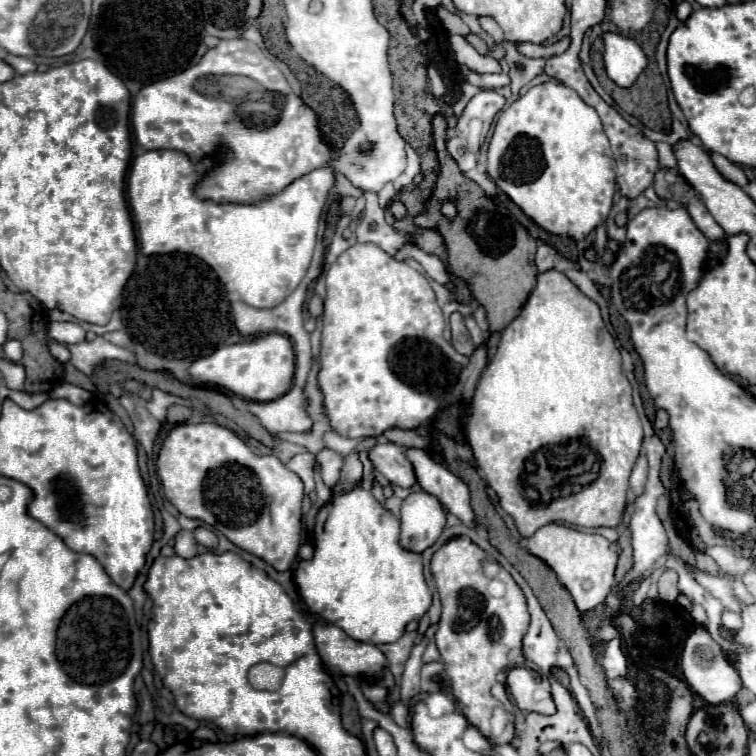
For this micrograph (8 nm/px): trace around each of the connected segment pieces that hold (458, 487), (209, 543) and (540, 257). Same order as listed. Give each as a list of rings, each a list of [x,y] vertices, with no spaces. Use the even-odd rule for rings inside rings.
[[[409,447],[409,449],[405,449],[405,455],[413,465],[419,487],[423,491],[439,497],[441,503],[453,515],[457,515],[467,527],[475,527],[477,521],[475,521],[475,513],[471,509],[467,485],[459,477],[455,477],[451,471],[447,471],[443,465],[435,463],[423,449]]]
[[[197,527],[195,529],[195,539],[197,539],[197,543],[201,543],[207,549],[215,549],[215,545],[217,545],[217,535],[207,527]]]
[[[541,243],[539,249],[537,249],[537,255],[535,255],[535,263],[537,263],[539,273],[551,269],[551,267],[555,265],[555,259],[557,259],[557,257],[559,257],[559,253],[555,251],[553,245],[549,245],[549,243]]]

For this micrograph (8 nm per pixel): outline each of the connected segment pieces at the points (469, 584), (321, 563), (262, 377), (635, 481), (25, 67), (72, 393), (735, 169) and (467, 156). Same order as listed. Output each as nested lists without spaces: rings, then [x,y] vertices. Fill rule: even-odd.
[[[465,535],[447,541],[439,551],[433,553],[431,573],[443,605],[435,641],[461,713],[471,725],[489,737],[493,745],[499,745],[511,741],[513,733],[501,733],[499,737],[493,737],[491,733],[493,709],[501,705],[491,695],[491,687],[499,671],[527,663],[521,653],[521,639],[529,629],[529,613],[525,595],[513,577],[505,569],[497,573],[495,579],[485,577],[481,567],[483,559],[485,553]],[[493,583],[499,583],[499,593],[493,591]]]
[[[353,487],[353,491],[335,495],[331,501],[327,501],[319,511],[313,529],[315,555],[309,561],[299,561],[295,569],[299,595],[307,607],[317,609],[317,615],[341,627],[349,637],[357,641],[375,645],[397,641],[403,635],[405,625],[413,619],[419,621],[431,605],[431,591],[423,577],[421,555],[401,547],[401,541],[397,539],[399,531],[399,521],[387,509],[383,509],[369,491],[361,487]]]
[[[271,333],[257,337],[251,343],[235,343],[221,347],[213,351],[209,357],[197,359],[189,371],[199,383],[217,385],[221,389],[227,389],[231,393],[237,393],[253,401],[271,401],[283,395],[291,385],[291,377],[295,371],[293,347],[285,335]]]
[[[641,451],[635,469],[631,473],[631,497],[637,497],[641,493],[645,481],[647,481],[647,463],[645,463],[645,451]]]
[[[5,55],[5,61],[19,73],[19,75],[25,75],[25,73],[31,73],[31,71],[37,71],[37,65],[27,59],[27,57],[17,57],[17,55]]]
[[[67,381],[59,383],[49,395],[51,395],[51,397],[63,397],[63,399],[69,399],[69,401],[75,403],[75,405],[85,405],[85,403],[91,401],[91,397],[93,397],[93,393],[81,389],[81,387],[77,387],[77,385],[73,385],[73,383],[67,383]]]
[[[711,153],[711,159],[713,159],[715,167],[721,171],[721,175],[723,175],[725,179],[737,183],[737,185],[743,187],[743,189],[749,185],[749,179],[747,179],[747,175],[743,173],[743,169],[741,169],[739,165],[731,163],[729,159],[725,159],[723,155],[717,155],[717,153]]]
[[[481,90],[469,101],[457,123],[463,137],[449,141],[449,153],[459,163],[461,171],[467,173],[477,165],[477,157],[491,129],[491,123],[505,103],[503,96],[491,90]]]

